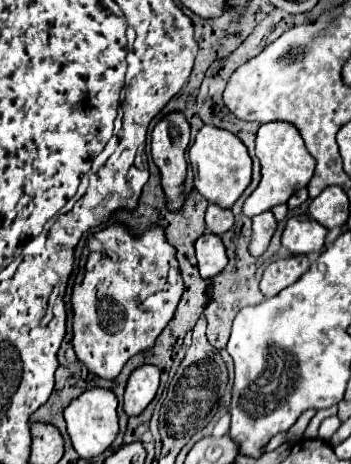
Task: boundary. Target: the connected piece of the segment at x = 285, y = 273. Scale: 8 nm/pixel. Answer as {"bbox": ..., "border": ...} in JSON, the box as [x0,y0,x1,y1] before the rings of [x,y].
{"bbox":[260,255,310,297],"border":[[[290,255],[286,259],[278,259],[270,263],[264,269],[264,275],[260,281],[260,289],[264,297],[274,297],[288,285],[296,283],[308,271],[308,267],[310,267],[310,261],[306,255]]]}

